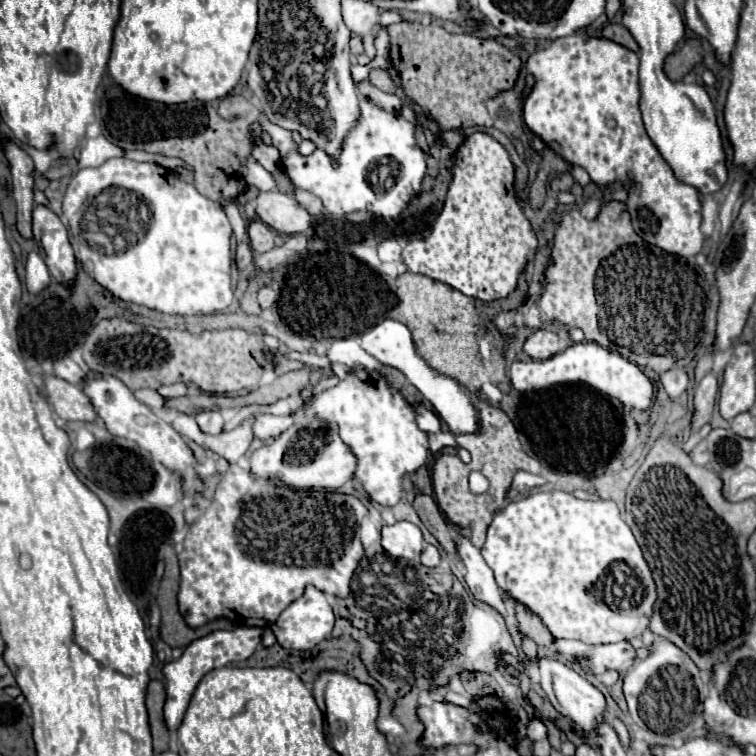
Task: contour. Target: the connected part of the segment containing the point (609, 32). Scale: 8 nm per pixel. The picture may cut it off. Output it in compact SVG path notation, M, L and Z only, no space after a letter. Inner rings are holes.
M612 21L612 25L606 25L606 27L602 29L602 37L612 39L612 41L628 47L630 51L636 51L636 53L638 53L638 45L636 45L634 37L628 33L628 29L624 29L624 25L618 25L618 23Z

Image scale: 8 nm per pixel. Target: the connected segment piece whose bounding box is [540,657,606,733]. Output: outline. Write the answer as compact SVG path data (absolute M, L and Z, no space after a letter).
M544 657L540 661L540 675L542 675L542 689L546 693L546 687L552 687L554 693L554 707L568 719L572 719L582 731L590 733L596 731L596 725L600 725L600 717L606 715L606 699L604 695L584 677L580 677L574 669L566 667L564 663L556 661L556 659L548 659Z

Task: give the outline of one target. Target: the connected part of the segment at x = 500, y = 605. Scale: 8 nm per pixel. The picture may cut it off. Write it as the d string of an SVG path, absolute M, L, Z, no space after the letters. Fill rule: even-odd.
M456 535L454 537L458 543L458 555L466 567L466 583L474 595L474 599L494 607L504 619L508 617L506 607L504 607L504 599L500 595L500 587L494 581L492 569L486 565L486 561L482 559L480 551L470 543L470 539Z

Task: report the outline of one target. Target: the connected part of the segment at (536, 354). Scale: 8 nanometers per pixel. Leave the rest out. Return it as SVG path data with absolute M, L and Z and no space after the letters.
M554 331L532 333L524 341L524 353L532 359L548 359L560 351L560 337Z

